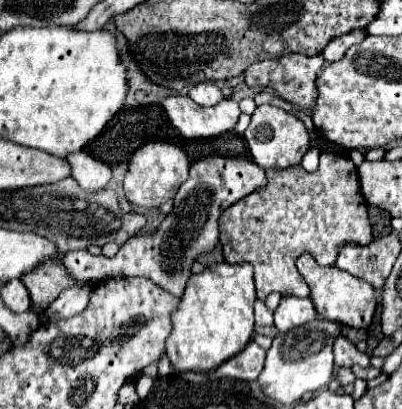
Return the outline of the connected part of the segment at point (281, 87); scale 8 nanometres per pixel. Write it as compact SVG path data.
M290 53L290 55L278 57L278 59L266 59L266 61L258 61L258 63L250 65L250 69L246 69L246 83L250 87L270 87L282 99L310 109L314 105L314 101L312 101L314 99L314 81L316 81L316 75L322 69L322 65L324 65L322 55L306 57L300 53Z

